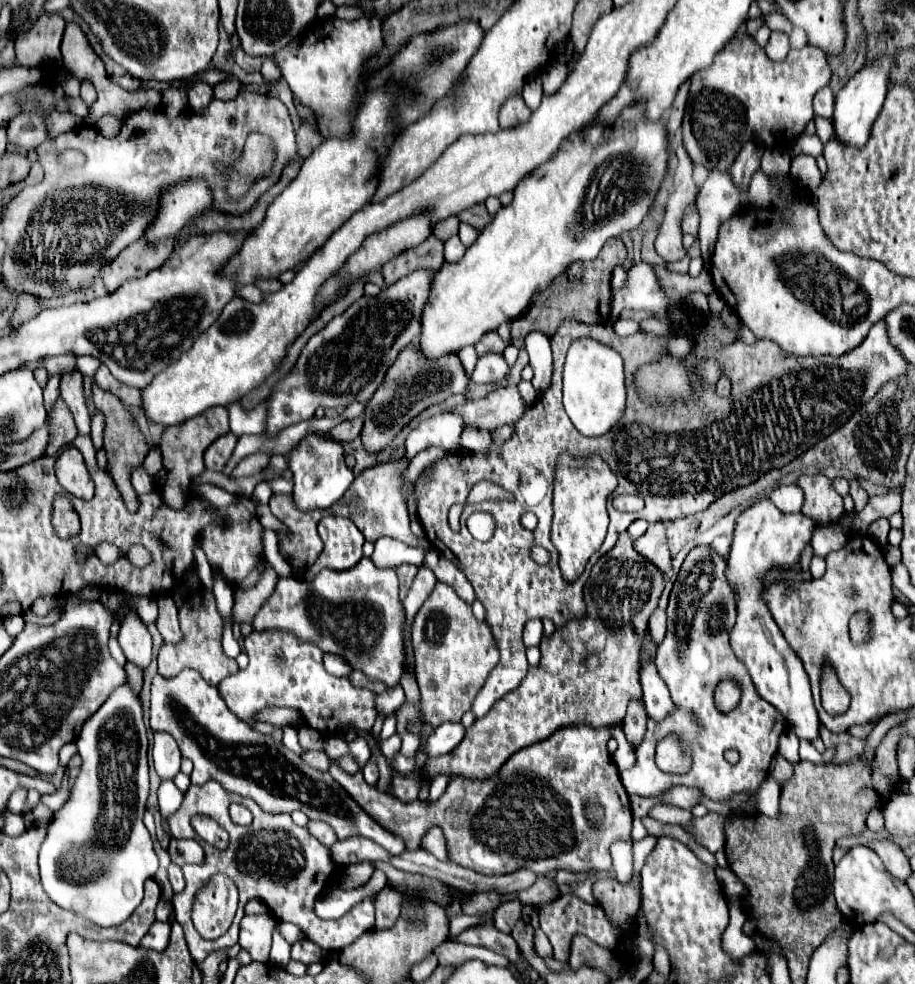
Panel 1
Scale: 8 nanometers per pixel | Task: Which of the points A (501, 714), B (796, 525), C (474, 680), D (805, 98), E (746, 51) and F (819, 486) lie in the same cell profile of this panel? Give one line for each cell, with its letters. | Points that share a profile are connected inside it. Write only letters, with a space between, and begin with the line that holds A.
A
B
C
D E
F

